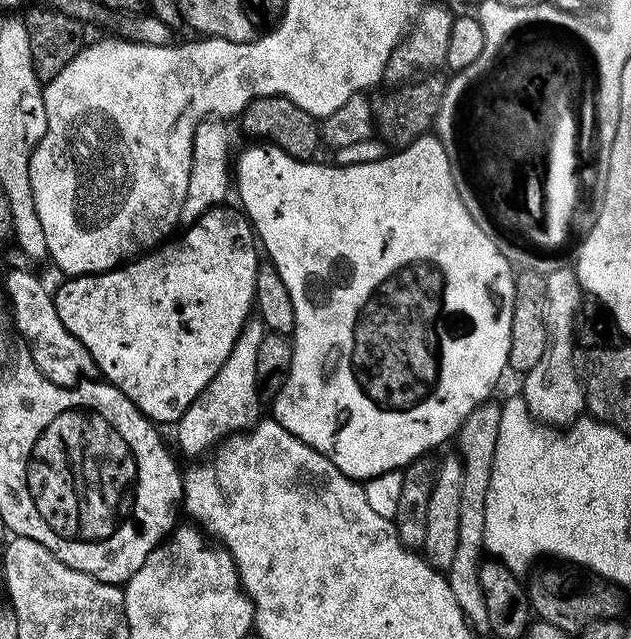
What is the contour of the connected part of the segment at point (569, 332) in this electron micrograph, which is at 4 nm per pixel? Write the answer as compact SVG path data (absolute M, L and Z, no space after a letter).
M562 267L546 274L545 283L545 327L547 346L545 355L537 367L533 367L522 378L521 396L529 407L531 416L548 427L566 427L584 412L583 385L575 374L575 316L585 300L579 275L574 268Z

